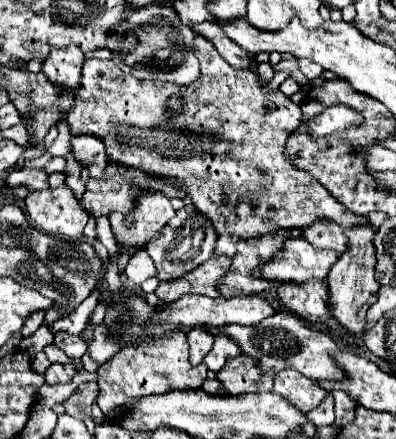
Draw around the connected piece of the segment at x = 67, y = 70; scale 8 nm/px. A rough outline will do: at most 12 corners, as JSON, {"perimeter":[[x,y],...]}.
{"perimeter":[[78,47],[52,49],[42,71],[54,87],[76,91],[84,59]]}

